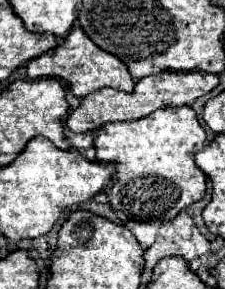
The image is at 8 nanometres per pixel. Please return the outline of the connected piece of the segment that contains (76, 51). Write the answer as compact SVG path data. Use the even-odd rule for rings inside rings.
M73 25L71 33L63 39L63 45L57 45L53 51L43 53L41 57L29 61L27 65L27 75L31 79L39 79L39 77L59 77L63 79L73 95L77 97L85 97L91 91L103 89L103 87L115 87L119 91L133 91L133 77L127 73L127 65L123 65L123 61L119 61L115 55L95 47L89 37L83 33L83 29L79 29L79 25Z

